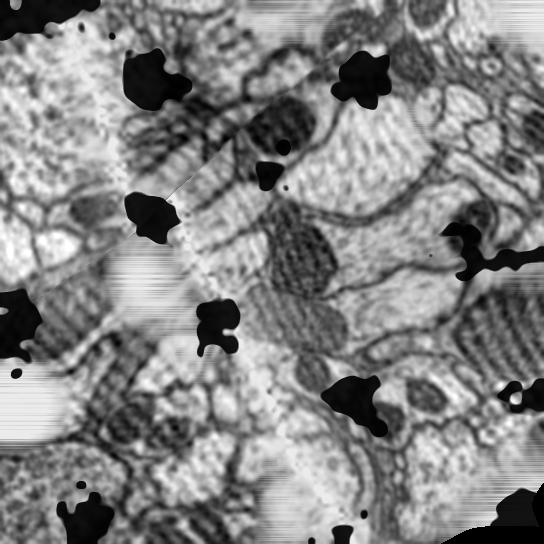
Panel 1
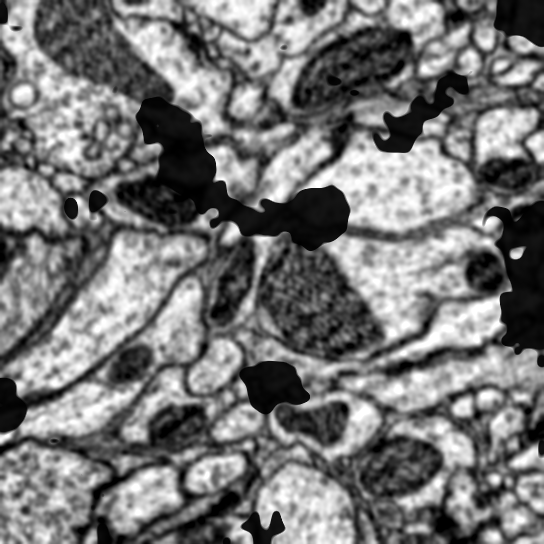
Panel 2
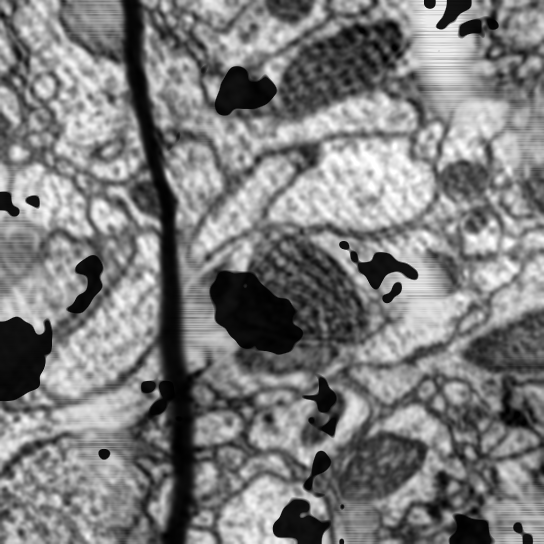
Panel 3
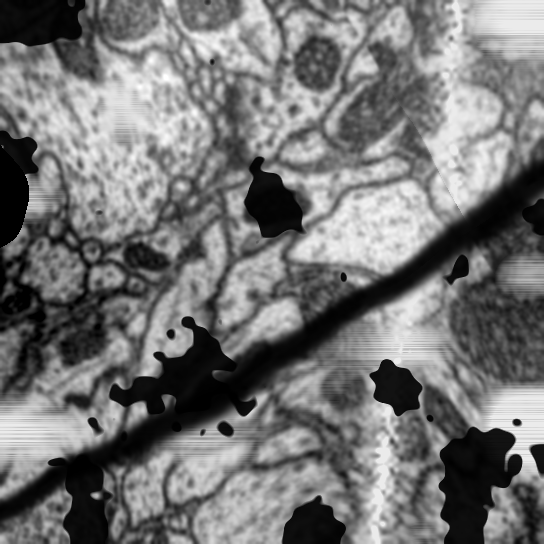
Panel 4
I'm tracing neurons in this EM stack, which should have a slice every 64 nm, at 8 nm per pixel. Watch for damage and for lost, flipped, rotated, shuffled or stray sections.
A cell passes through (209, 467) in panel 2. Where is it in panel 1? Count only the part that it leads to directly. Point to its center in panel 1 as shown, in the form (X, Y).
(262, 456)

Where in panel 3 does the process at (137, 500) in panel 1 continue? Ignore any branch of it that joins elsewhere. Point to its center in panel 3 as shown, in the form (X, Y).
(143, 535)

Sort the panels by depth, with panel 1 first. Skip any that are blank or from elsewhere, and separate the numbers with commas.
1, 4, 3, 2

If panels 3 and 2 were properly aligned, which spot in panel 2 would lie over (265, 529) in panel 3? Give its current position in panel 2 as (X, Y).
(293, 512)

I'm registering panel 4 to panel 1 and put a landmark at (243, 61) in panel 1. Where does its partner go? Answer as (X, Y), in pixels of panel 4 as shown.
(281, 130)

